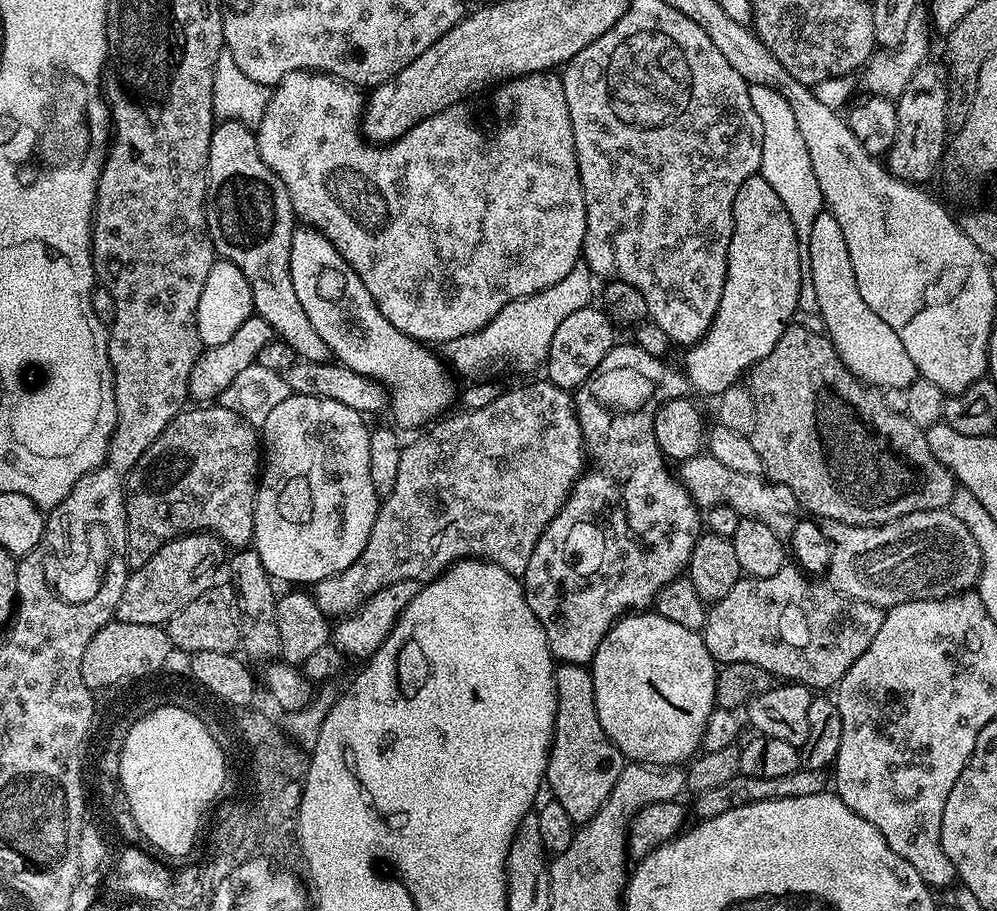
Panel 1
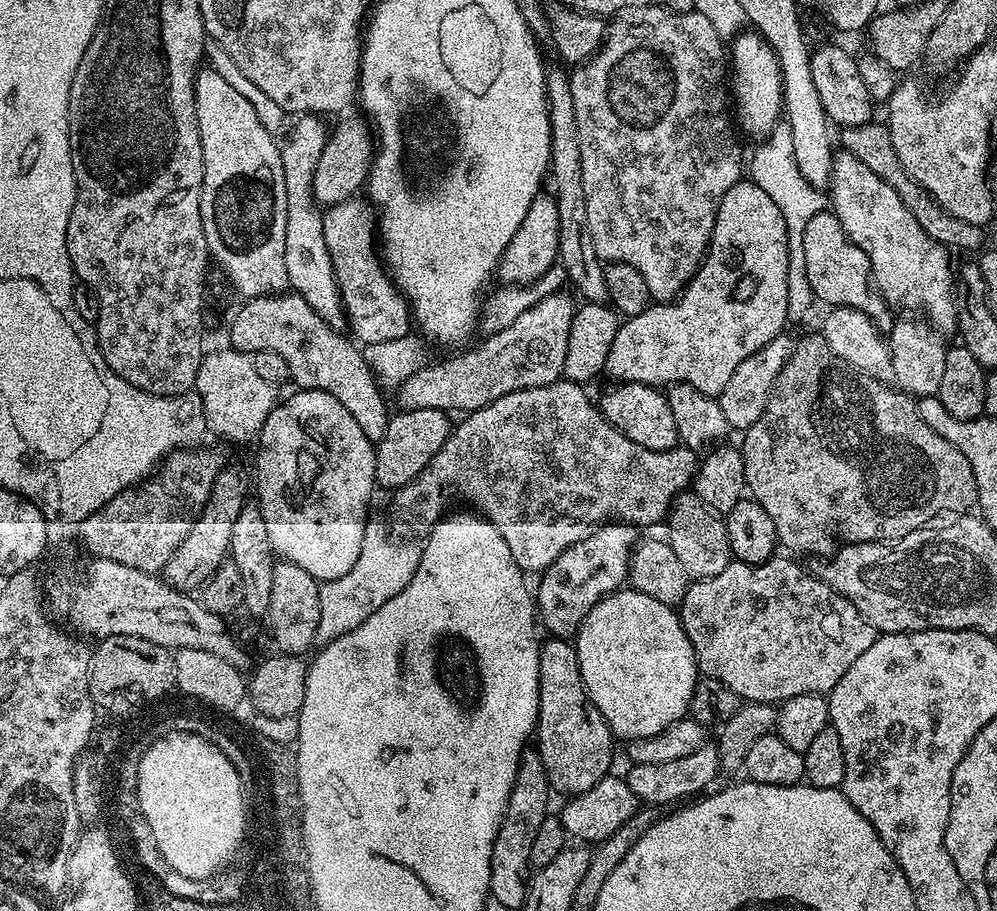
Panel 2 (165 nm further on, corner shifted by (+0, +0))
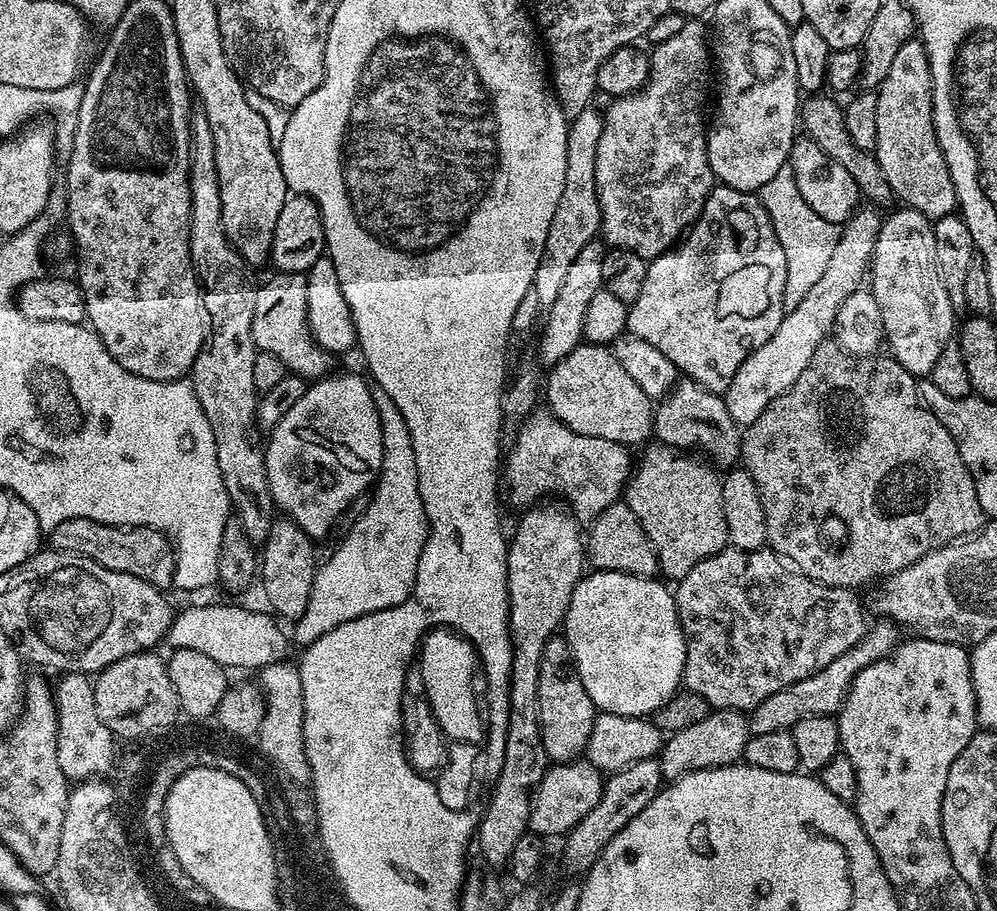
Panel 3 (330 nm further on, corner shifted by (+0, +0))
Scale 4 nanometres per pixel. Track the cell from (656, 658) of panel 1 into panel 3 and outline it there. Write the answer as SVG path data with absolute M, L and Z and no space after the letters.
M592 570L576 584L564 615L562 635L572 651L582 686L586 686L586 694L600 712L648 718L681 687L686 662L684 632L676 613L675 595L667 583L658 581L651 576Z

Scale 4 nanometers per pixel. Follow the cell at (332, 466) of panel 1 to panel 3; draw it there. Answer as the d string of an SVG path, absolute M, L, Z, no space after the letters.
M352 372L336 375L329 374L309 383L302 398L298 398L298 402L294 402L294 407L286 413L286 418L271 429L269 436L272 437L264 448L266 478L273 505L279 511L281 508L285 517L295 520L296 525L313 538L324 536L332 527L337 527L340 517L345 515L355 498L373 487L384 461L380 415L373 389L368 389L369 381L363 375L355 376Z

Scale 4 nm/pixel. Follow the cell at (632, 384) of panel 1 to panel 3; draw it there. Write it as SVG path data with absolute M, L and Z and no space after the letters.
M723 186L713 187L712 192L706 198L702 206L702 214L688 229L686 235L680 243L673 246L668 252L663 252L660 256L648 261L646 270L646 282L642 285L642 291L638 298L631 304L628 309L628 327L627 331L631 335L642 338L642 342L650 342L657 350L662 350L670 362L674 362L677 373L683 374L687 379L692 380L695 384L701 384L704 388L709 388L711 392L723 393L730 386L734 374L738 374L738 366L762 346L778 330L782 322L784 313L784 291L786 290L786 253L782 250L782 242L778 242L778 234L774 234L774 226L762 206L759 195L742 190L734 190Z

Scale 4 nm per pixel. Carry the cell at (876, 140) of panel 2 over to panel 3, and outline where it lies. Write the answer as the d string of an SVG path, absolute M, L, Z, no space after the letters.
M814 94L807 97L798 110L798 118L801 127L806 130L805 135L816 142L822 150L826 151L828 157L834 158L840 166L849 171L850 176L854 179L861 195L873 205L881 206L888 201L893 201L892 191L889 190L889 184L882 174L881 167L873 153L864 151L854 145L848 131L845 128L844 109L839 104L824 96L825 94Z

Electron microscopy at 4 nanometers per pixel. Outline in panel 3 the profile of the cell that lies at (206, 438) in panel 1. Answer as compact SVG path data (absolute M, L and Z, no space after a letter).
M70 518L59 526L54 526L50 540L51 547L57 552L76 552L79 556L89 556L110 570L134 574L161 590L173 587L176 554L172 541L157 528L119 528L99 524L90 518Z

